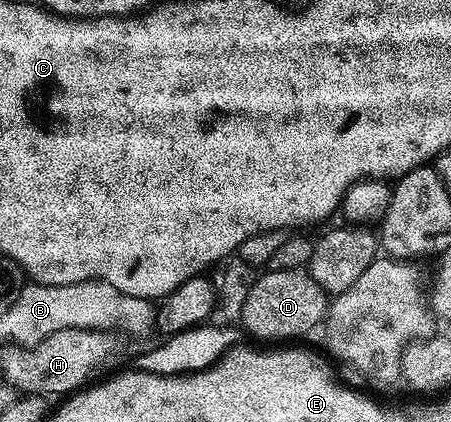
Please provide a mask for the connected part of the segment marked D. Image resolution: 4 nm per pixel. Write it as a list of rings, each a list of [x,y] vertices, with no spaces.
[[[268,269],[256,277],[249,288],[242,312],[241,326],[248,330],[255,338],[299,338],[311,329],[318,327],[327,317],[329,295],[313,280],[306,269],[301,270],[273,270]]]

